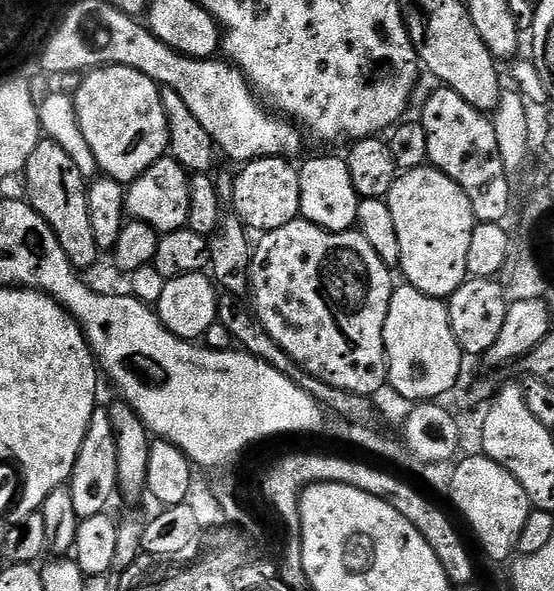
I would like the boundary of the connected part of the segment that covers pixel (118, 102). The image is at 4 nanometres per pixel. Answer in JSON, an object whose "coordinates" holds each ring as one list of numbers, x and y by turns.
{"coordinates":[[104,66,96,70,91,70,85,75,86,78,78,86,78,91,73,91,72,97,75,104,76,116,79,118,80,131,88,140,88,145,92,148,92,153,96,158,96,164,99,171,105,177,116,180,123,184,135,182,141,174,148,172,148,168,152,168,152,164,156,164,156,160,167,157,170,149,170,133,168,132,168,120,164,112,164,104,162,103,162,90,158,83,153,82,148,76,144,76,144,72,136,72,136,68,128,68,127,66]]}

